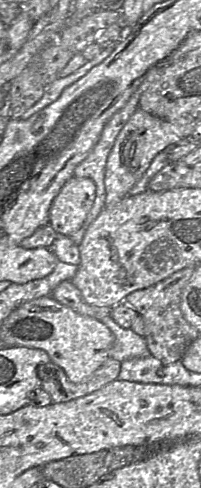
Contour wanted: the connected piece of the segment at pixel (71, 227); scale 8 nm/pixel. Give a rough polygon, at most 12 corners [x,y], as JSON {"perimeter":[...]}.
{"perimeter":[[70,178],[52,201],[48,224],[70,237],[95,198],[92,179]]}

